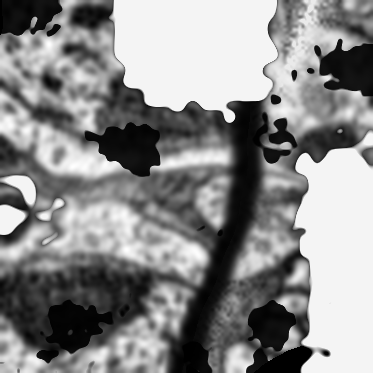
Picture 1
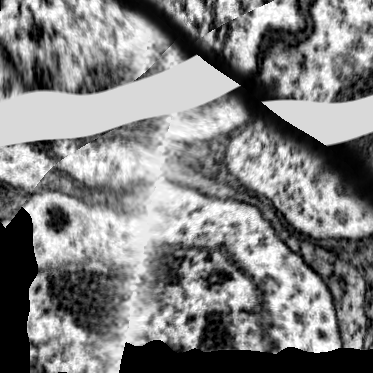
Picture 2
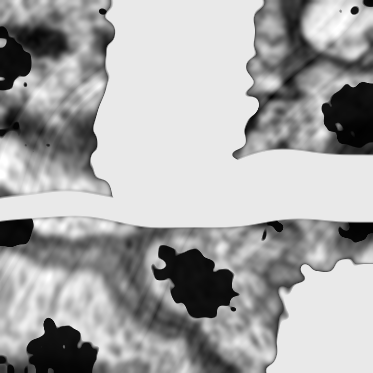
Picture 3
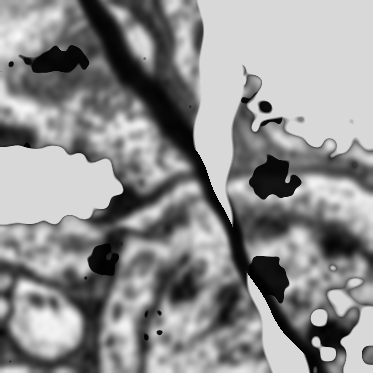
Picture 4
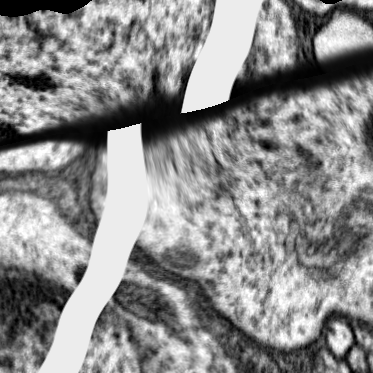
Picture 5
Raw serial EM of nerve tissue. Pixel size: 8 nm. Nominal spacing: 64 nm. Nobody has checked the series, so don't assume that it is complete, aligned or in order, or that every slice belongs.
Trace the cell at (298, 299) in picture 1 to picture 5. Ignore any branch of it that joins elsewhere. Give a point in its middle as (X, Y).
(326, 369)

